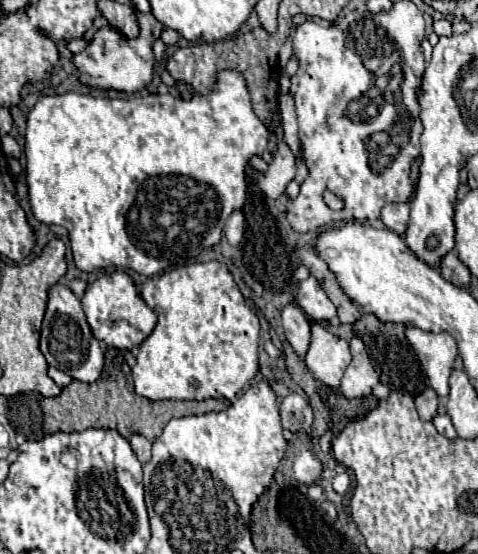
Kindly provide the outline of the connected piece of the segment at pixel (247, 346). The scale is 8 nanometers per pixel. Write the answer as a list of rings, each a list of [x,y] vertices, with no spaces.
[[[221,262],[189,263],[183,268],[147,278],[141,298],[157,312],[157,326],[147,340],[141,342],[137,362],[133,366],[135,392],[149,400],[177,398],[177,400],[205,400],[229,398],[235,400],[243,386],[259,372],[259,320],[245,304],[233,276]]]

